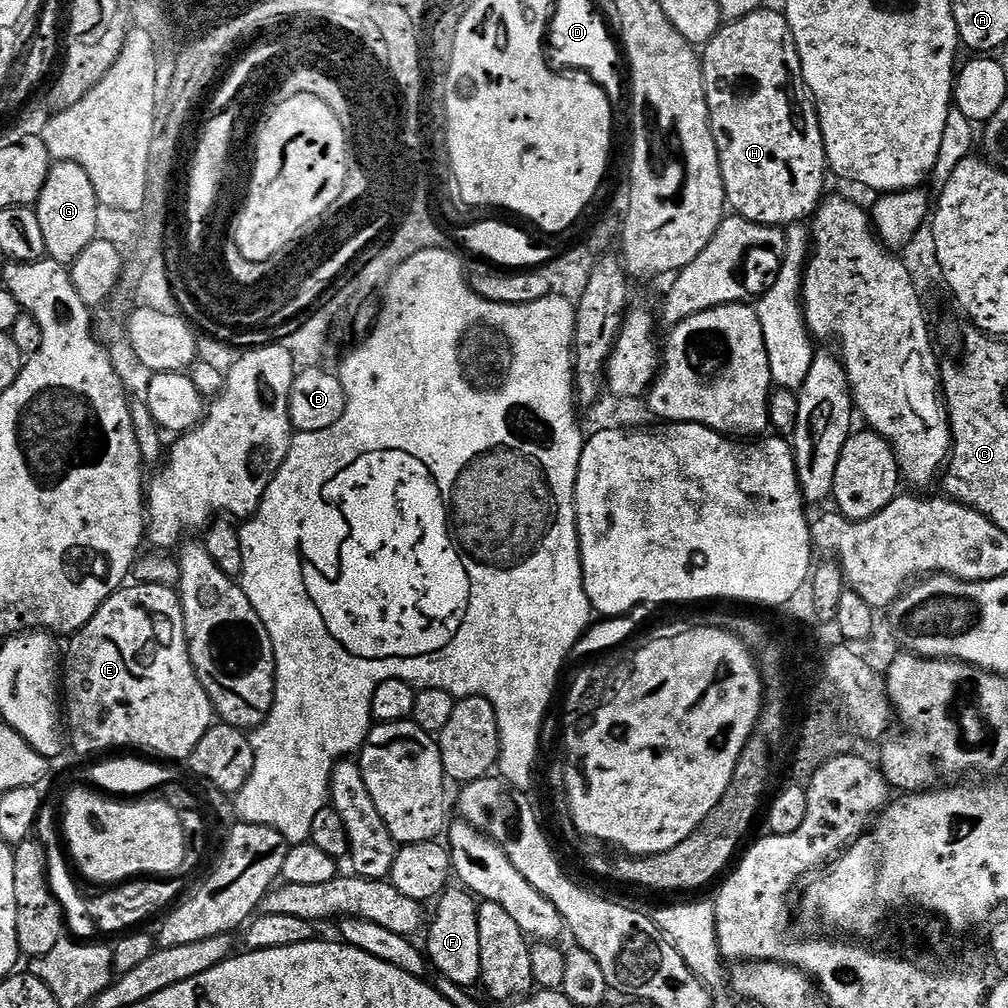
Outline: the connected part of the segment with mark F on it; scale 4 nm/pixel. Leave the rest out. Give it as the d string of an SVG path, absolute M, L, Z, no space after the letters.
M449 886L444 889L443 894L435 901L434 907L436 907L436 917L433 918L432 925L430 925L431 920L427 925L427 928L429 928L426 956L431 967L439 975L456 983L460 988L468 990L472 988L471 984L479 985L481 983L480 971L482 970L482 942L478 942L477 897L463 887Z

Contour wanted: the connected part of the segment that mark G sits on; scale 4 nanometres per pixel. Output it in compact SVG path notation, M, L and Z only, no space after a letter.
M62 160L53 163L48 171L46 186L34 205L38 214L38 222L42 225L42 234L46 238L47 259L70 266L90 246L90 242L98 239L96 232L100 228L102 207L98 194L90 176L74 161Z

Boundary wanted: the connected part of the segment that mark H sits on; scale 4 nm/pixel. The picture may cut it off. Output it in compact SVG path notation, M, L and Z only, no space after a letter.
M762 7L738 22L724 24L703 45L704 89L727 207L750 222L787 226L807 221L820 207L826 192L823 176L829 166L824 153L820 117L816 115L816 105L804 87L800 55L788 18L783 11L771 12L770 8Z

